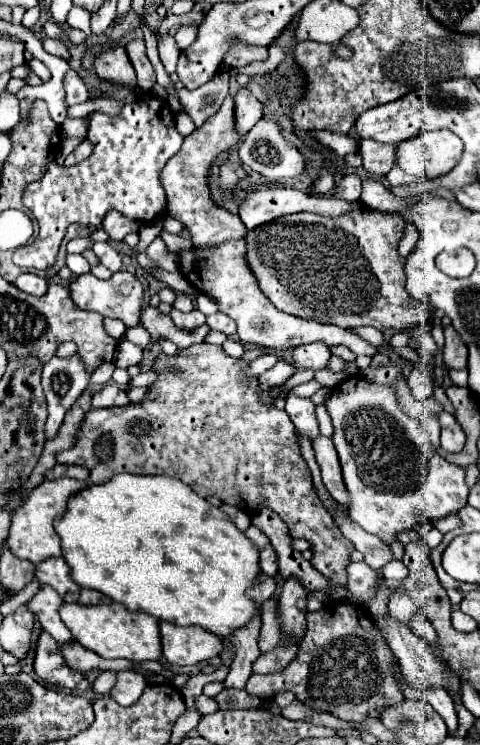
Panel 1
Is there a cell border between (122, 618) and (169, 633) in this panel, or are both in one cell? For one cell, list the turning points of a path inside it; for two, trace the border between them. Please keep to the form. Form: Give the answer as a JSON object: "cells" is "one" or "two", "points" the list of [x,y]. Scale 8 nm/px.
{"cells":"two","points":[[159,621],[159,633],[160,642],[162,645],[163,660]]}

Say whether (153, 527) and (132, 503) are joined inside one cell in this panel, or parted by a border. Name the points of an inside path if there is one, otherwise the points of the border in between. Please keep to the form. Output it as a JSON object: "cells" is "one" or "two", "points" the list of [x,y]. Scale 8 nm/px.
{"cells":"one","points":[[145,513]]}

